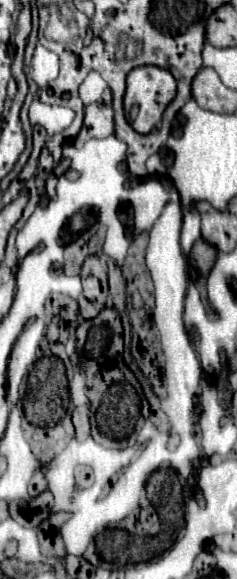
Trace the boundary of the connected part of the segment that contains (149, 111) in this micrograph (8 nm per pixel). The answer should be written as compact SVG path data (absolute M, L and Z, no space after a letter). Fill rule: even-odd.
M138 66L126 78L126 94L124 94L124 110L130 112L132 106L138 106L138 116L132 120L132 128L138 134L148 134L160 122L162 112L176 96L176 80L174 76L158 66Z

